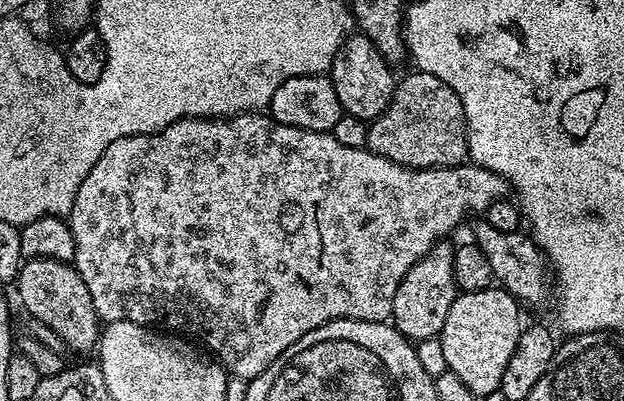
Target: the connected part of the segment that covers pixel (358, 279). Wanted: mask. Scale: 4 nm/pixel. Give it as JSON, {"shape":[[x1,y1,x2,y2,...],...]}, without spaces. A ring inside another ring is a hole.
{"shape":[[261,111,238,113,235,117,184,117,158,133,115,139,115,143,99,155,99,163,95,163,95,167,87,171,87,179,79,183,79,195,75,195,75,203,67,218,75,239,71,264,83,283,87,283,91,303,95,303,95,311,102,322,130,321,184,335,204,346,230,378,248,383,263,375,263,371,267,371,267,367,271,367,271,363,275,363,291,343,303,339,303,335,329,321,388,322,393,316,395,291,399,291,403,275,407,275,407,271,411,271,411,267,415,267,433,245,448,238,448,233,468,213,483,215,491,203,506,200,510,193,511,186,503,175,472,163,452,165,449,169,403,167,391,159,383,159,383,155,375,155,367,147,347,147,347,143,339,143,332,133,287,127]]}

